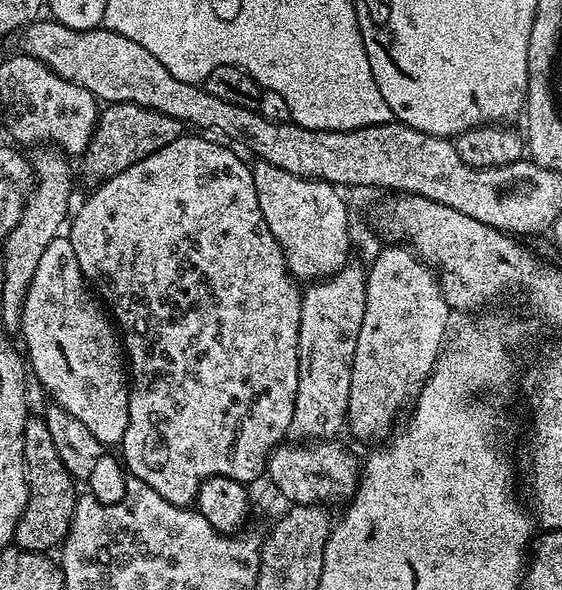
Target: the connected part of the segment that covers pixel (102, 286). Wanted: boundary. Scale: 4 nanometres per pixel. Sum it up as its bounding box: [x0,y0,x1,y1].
[70,134,302,508]

